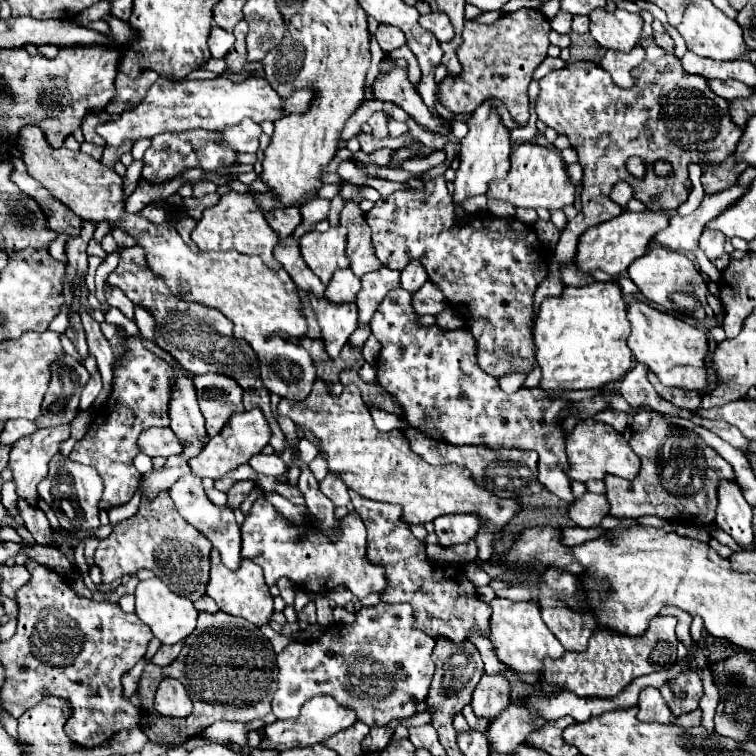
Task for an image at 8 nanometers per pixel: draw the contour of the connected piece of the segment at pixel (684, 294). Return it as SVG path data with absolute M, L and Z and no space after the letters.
M655 246L645 256L637 258L629 266L627 272L629 272L629 278L641 290L641 294L647 300L651 300L653 304L657 304L659 308L663 308L667 312L681 314L681 316L689 316L695 320L705 318L703 308L707 304L707 300L705 300L707 284L703 282L701 272L695 268L695 264L685 254L675 252L675 250L667 250L663 246Z

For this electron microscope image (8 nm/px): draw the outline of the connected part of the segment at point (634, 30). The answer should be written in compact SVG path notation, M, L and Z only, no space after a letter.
M599 8L589 14L591 18L591 36L599 46L607 50L629 52L641 34L643 18L639 14L631 14L627 10L615 8L613 12Z

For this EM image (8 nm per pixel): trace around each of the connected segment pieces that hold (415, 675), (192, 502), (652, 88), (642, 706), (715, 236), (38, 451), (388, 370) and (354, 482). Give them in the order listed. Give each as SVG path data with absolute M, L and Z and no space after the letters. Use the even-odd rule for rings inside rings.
M377 604L373 608L361 608L357 620L351 626L337 624L323 632L317 642L291 642L281 654L277 654L279 688L273 698L273 714L277 718L297 718L301 706L319 694L329 694L343 706L357 712L357 718L367 726L387 726L391 720L409 718L415 714L419 702L425 700L435 664L431 652L435 640L413 626L413 608L407 604Z
M185 474L179 482L175 482L175 486L169 490L171 492L171 500L175 502L179 514L183 516L183 520L187 520L189 524L193 524L203 536L207 536L211 540L211 544L221 552L221 560L229 570L237 570L241 564L241 532L239 532L239 524L235 522L233 510L231 508L219 508L215 506L203 490L201 478L195 478L195 474Z
M647 38L641 44L647 52L643 66L637 66L637 70L633 72L635 78L635 86L629 90L623 90L619 86L615 86L615 82L611 82L611 76L595 62L575 62L569 64L561 70L555 70L551 74L547 74L539 84L541 84L541 94L537 100L537 116L549 126L553 128L557 134L563 134L569 138L571 148L579 154L579 164L585 170L583 176L583 192L581 192L581 210L579 214L569 222L567 230L563 230L559 244L553 250L553 258L551 258L551 266L549 266L549 276L539 284L537 294L535 294L535 312L539 308L539 304L547 298L547 296L557 296L561 294L561 290L565 288L563 278L561 278L561 266L565 264L575 264L575 250L577 250L577 238L587 232L589 228L607 222L611 218L615 218L617 214L621 214L621 206L617 206L609 194L611 188L619 182L625 180L627 184L631 184L633 188L633 198L641 200L647 210L675 210L679 208L689 192L685 190L685 180L687 180L687 164L691 160L699 160L699 162L721 162L727 158L727 154L731 154L741 138L741 128L735 126L729 118L729 110L727 110L727 102L723 98L719 98L717 94L713 94L707 86L707 80L703 80L701 76L693 76L689 74L689 80L685 80L685 70L667 70L667 52L663 48L659 48L653 38ZM673 84L683 84L685 88L681 88L683 92L675 92L675 96L639 96L639 94L673 94ZM671 108L685 108L683 116L675 116L675 112L671 112ZM691 112L689 120L681 120L685 118L685 114ZM631 156L641 156L647 164L647 174L643 180L635 180L633 176L629 176L629 172L625 170L625 162ZM657 160L667 160L673 168L673 174L669 178L657 178L651 176L651 164L655 164Z
M645 688L643 694L639 694L639 702L637 702L637 718L641 722L663 722L667 724L671 720L671 710L667 710L667 704L663 702L659 690L655 688Z
M705 230L699 238L699 246L709 260L717 260L723 254L725 240L725 234L719 234L719 230Z
M69 424L37 430L15 442L9 454L9 468L13 472L13 482L17 496L29 506L37 508L37 484L47 476L49 460L57 454L59 444L69 438Z
M397 288L397 290L391 290L389 294L387 294L387 298L383 298L383 302L379 304L379 310L373 314L373 318L371 318L371 330L373 330L373 334L375 334L375 338L381 342L381 354L377 356L377 362L375 362L375 366L377 366L377 382L405 408L405 422L409 424L409 426L413 426L413 428L417 428L417 430L421 430L423 434L427 434L429 438L433 436L433 438L437 438L437 440L445 440L447 444L455 444L455 446L463 446L463 444L473 444L473 446L489 446L489 448L519 448L519 450L535 450L537 454L539 454L540 465L538 465L538 475L537 480L551 493L564 500L565 502L575 502L575 496L573 496L573 492L570 486L570 479L565 474L565 470L567 470L567 454L565 454L565 434L563 434L563 430L561 430L561 426L559 426L559 412L563 410L563 408L567 408L567 400L561 400L561 398L551 398L551 396L545 396L545 402L539 402L539 400L535 400L535 396L533 396L533 392L531 390L519 390L519 392L515 392L515 394L505 394L501 388L499 388L499 382L495 380L495 378L491 378L491 376L487 376L481 368L479 368L479 364L477 364L477 360L475 360L475 340L471 338L471 334L465 330L465 328L461 328L461 330L441 330L439 326L431 326L431 328L419 328L417 324L415 324L415 320L417 320L417 314L413 312L413 308L411 308L411 294L407 292L407 290L403 290L403 288Z
M317 380L315 388L313 388L313 394L309 394L309 398L305 402L295 402L295 400L283 398L279 402L279 412L283 416L289 416L297 424L299 432L303 432L307 428L319 438L319 442L321 442L319 450L327 454L329 470L339 474L343 478L343 482L347 484L347 488L351 488L357 494L363 494L365 498L371 498L371 500L379 500L379 502L387 502L387 504L399 504L403 508L403 522L407 522L407 524L427 524L427 522L433 522L435 518L445 516L445 514L473 514L475 512L477 518L479 518L477 540L481 540L481 544L477 544L477 548L479 548L479 560L483 560L483 562L487 562L493 556L493 552L495 552L493 542L495 542L497 534L501 534L503 528L521 510L519 500L503 500L503 498L495 496L493 492L485 490L483 486L477 486L475 480L471 478L471 472L463 466L455 466L455 464L431 466L431 464L427 464L421 456L417 456L409 448L409 440L403 434L403 430L379 432L373 424L369 408L363 402L357 386L345 386L341 396L333 396L329 392L327 384L323 380Z

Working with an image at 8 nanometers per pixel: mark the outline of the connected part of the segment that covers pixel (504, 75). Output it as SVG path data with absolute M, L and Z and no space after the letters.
M517 10L503 14L493 24L481 24L477 20L465 20L461 32L461 44L457 48L459 62L463 66L461 78L445 78L441 84L441 102L459 114L471 114L485 98L497 98L511 112L513 120L525 126L529 120L527 88L533 80L535 68L545 60L551 24L539 10Z

